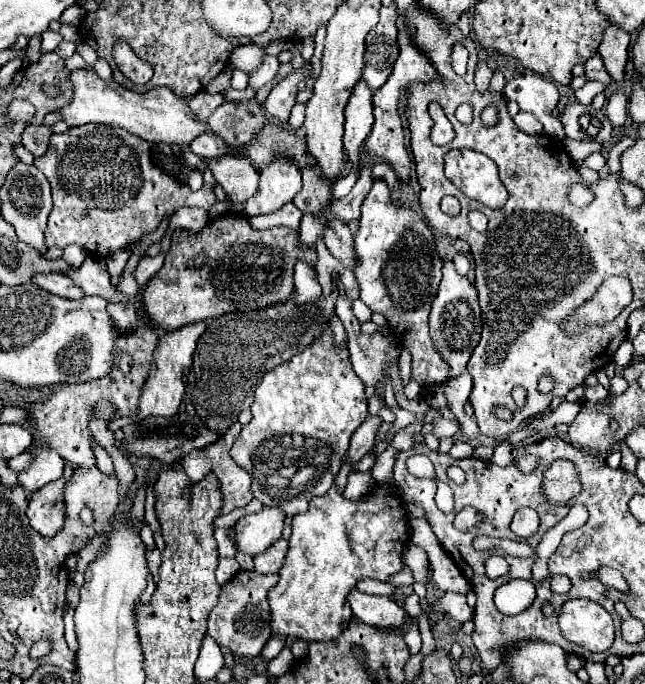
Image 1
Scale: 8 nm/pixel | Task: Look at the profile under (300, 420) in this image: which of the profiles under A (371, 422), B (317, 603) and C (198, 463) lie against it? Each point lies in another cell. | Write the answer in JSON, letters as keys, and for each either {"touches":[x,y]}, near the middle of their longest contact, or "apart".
{"A":{"touches":[352,434]},"B":{"touches":[312,500]},"C":{"touches":[238,464]}}

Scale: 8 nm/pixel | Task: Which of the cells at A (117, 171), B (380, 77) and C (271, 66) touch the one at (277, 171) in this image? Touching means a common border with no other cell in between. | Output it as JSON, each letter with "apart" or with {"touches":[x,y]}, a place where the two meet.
{"A":"apart","B":"apart","C":"apart"}

